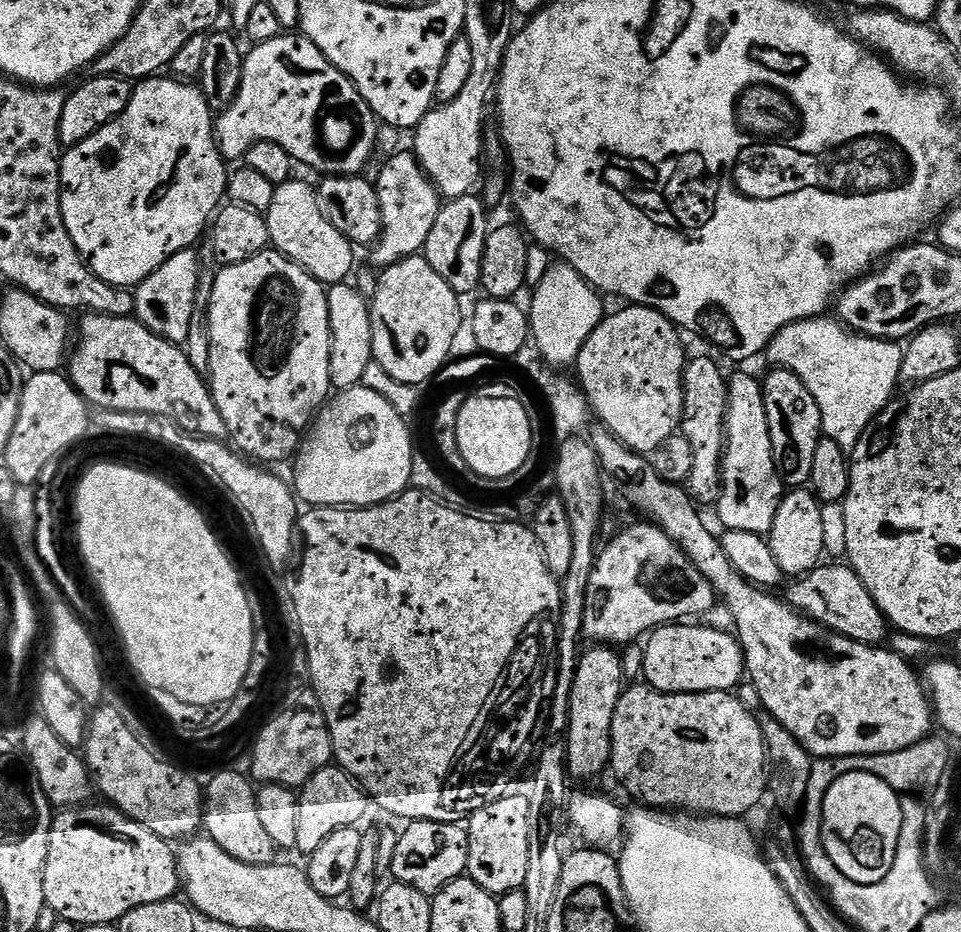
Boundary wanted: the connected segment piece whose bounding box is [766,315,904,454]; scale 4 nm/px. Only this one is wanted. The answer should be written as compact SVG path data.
M827 315L794 322L782 330L766 349L769 365L792 372L818 402L823 435L851 454L865 430L897 395L904 349L895 340L862 336Z

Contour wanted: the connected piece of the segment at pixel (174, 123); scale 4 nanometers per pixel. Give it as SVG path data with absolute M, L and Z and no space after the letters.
M145 78L139 81L132 89L132 97L126 110L122 110L120 116L113 118L109 124L102 126L94 134L90 134L90 138L71 145L63 153L60 162L60 205L62 206L62 218L66 222L66 230L70 230L70 238L80 255L84 257L88 269L97 278L114 285L115 288L131 289L142 283L150 274L154 274L154 270L158 270L158 266L162 266L166 258L178 254L183 248L192 248L195 240L203 232L205 235L210 221L221 207L228 190L230 168L224 157L220 155L216 143L214 113L212 107L206 102L203 92L195 83L185 82L180 78L160 79L164 78Z

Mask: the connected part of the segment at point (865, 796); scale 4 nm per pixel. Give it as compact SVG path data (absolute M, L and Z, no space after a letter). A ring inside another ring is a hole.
M869 772L846 774L830 786L830 794L826 794L824 803L824 821L822 822L822 838L826 854L834 865L838 866L846 878L860 884L882 882L886 874L894 866L894 854L898 854L898 834L902 834L901 797L882 778Z

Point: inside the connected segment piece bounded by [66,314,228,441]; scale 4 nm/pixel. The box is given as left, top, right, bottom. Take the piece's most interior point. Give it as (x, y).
(119, 364)

